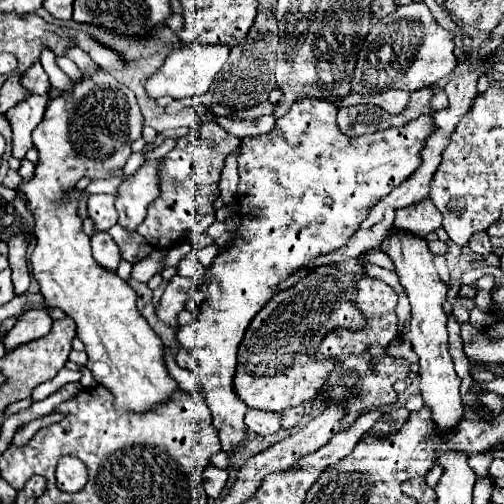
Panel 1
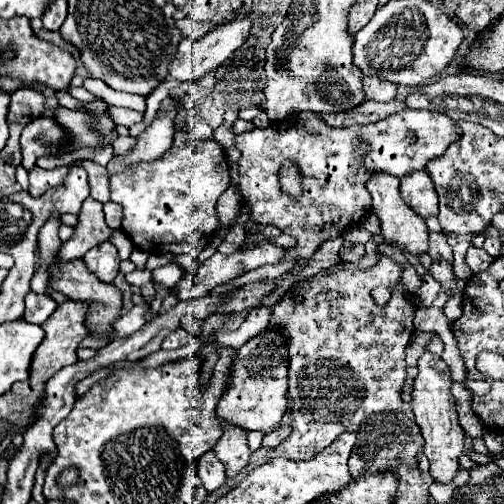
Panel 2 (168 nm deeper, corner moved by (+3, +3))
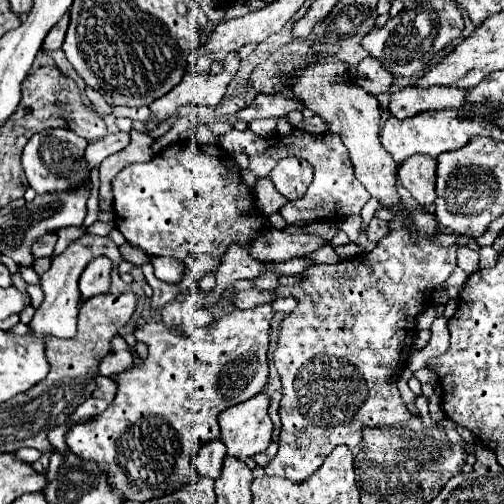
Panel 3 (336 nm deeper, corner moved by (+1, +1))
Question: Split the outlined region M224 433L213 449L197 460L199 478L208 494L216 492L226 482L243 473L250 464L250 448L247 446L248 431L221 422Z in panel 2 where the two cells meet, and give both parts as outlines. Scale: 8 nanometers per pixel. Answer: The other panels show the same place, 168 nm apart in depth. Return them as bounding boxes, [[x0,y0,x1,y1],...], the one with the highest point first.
[[213,422,252,479],[197,449,226,494]]

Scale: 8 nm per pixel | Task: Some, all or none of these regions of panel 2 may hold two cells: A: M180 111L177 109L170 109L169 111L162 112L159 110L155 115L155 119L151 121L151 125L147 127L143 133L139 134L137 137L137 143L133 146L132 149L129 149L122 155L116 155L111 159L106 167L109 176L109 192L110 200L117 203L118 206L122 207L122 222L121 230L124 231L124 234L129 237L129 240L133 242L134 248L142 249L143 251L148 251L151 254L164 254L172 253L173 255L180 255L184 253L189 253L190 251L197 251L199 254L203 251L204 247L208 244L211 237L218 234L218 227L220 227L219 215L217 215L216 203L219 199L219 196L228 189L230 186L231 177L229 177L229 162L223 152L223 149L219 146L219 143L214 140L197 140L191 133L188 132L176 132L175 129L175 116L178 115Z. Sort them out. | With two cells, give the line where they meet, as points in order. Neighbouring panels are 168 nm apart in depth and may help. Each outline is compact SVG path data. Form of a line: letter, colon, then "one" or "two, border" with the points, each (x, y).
A: two, border (175, 131), (172, 143), (162, 154), (152, 160), (137, 161), (110, 175)

